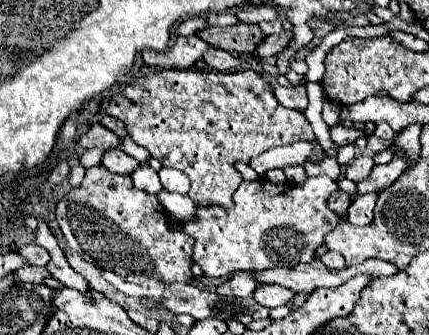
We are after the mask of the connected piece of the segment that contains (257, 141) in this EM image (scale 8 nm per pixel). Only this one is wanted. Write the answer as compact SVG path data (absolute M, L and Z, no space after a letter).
M174 69L174 71L154 71L132 85L128 85L122 93L114 95L106 109L108 115L114 115L124 121L128 135L150 151L164 167L184 171L190 181L190 197L196 205L220 205L230 207L232 193L242 183L240 173L234 169L236 161L250 163L252 157L296 141L316 141L314 131L304 117L304 113L296 109L282 107L272 87L256 73L256 71L230 71L230 73L196 73L190 69Z

